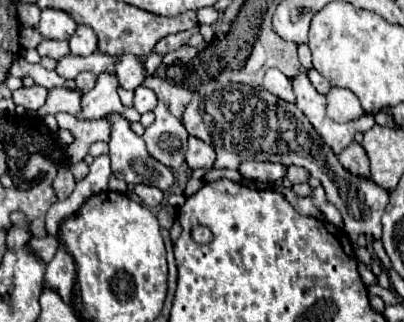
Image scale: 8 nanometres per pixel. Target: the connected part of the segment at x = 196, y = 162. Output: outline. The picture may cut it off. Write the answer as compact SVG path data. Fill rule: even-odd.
M188 137L186 163L190 169L208 169L208 167L212 167L214 159L216 159L216 153L208 143L204 143L196 137Z

